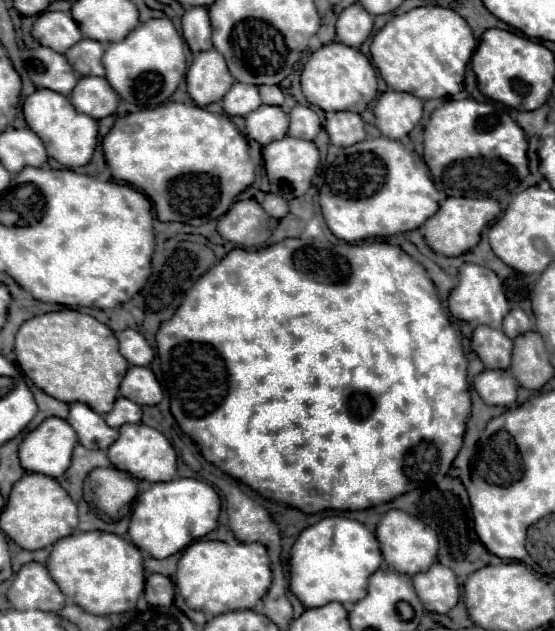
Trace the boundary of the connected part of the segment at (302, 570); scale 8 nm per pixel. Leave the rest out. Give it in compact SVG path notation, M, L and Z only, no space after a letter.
M327 516L307 526L291 548L291 592L305 608L319 608L329 602L357 602L367 592L369 576L381 566L377 538L357 520Z

